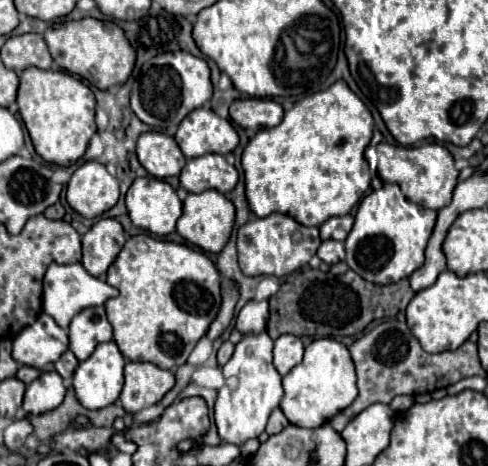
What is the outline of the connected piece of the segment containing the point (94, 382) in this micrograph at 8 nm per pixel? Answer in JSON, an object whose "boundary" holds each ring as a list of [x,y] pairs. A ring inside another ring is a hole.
{"boundary":[[[113,340],[99,344],[95,352],[75,368],[73,390],[79,402],[89,410],[113,404],[123,388],[123,366],[125,358]]]}

